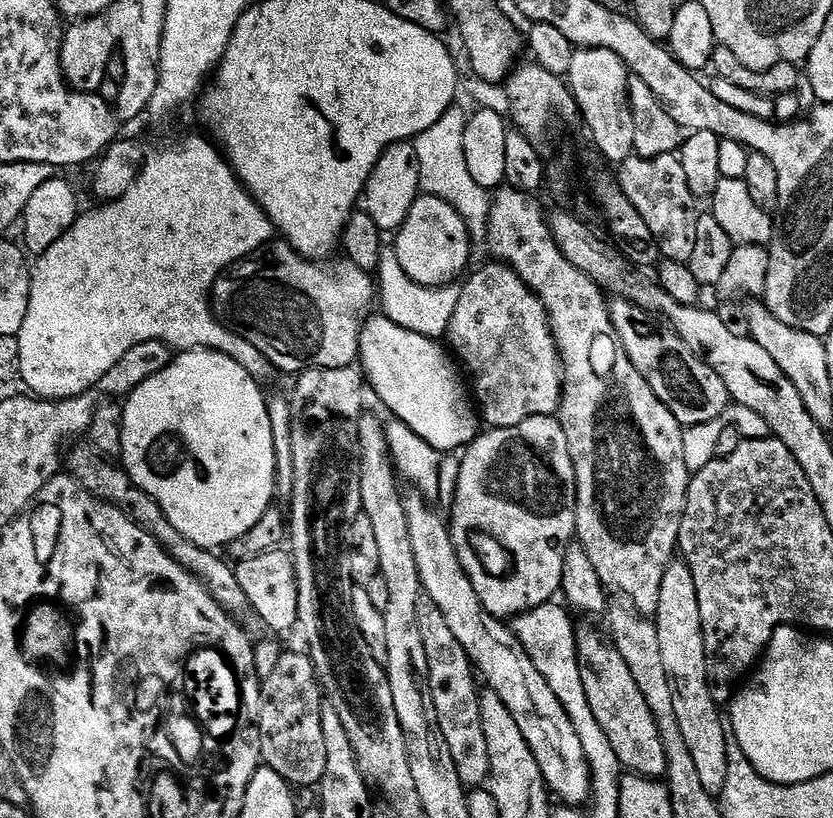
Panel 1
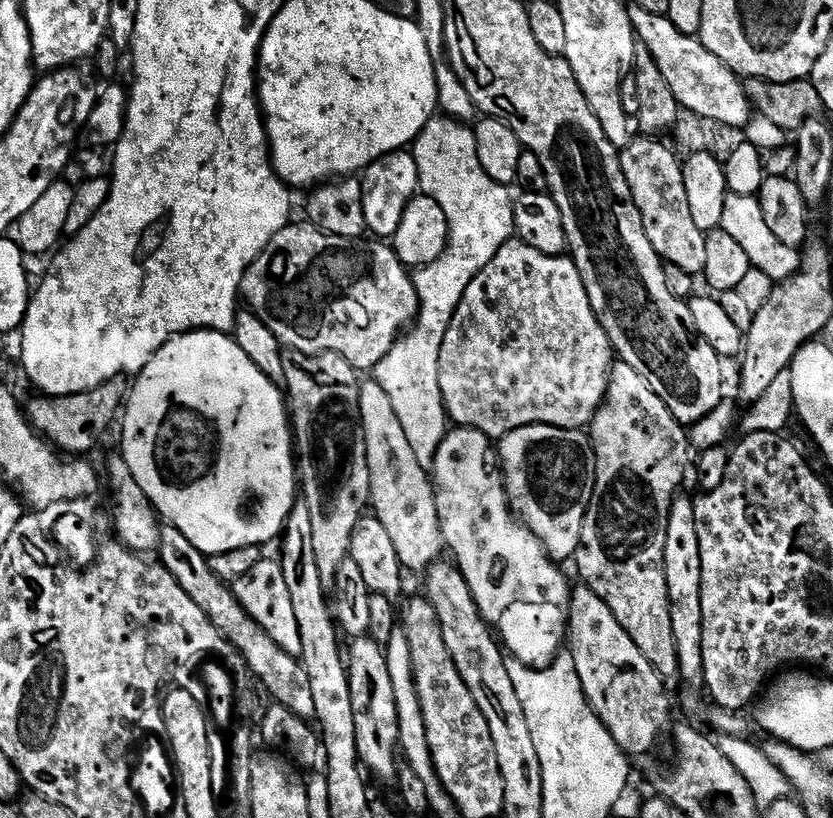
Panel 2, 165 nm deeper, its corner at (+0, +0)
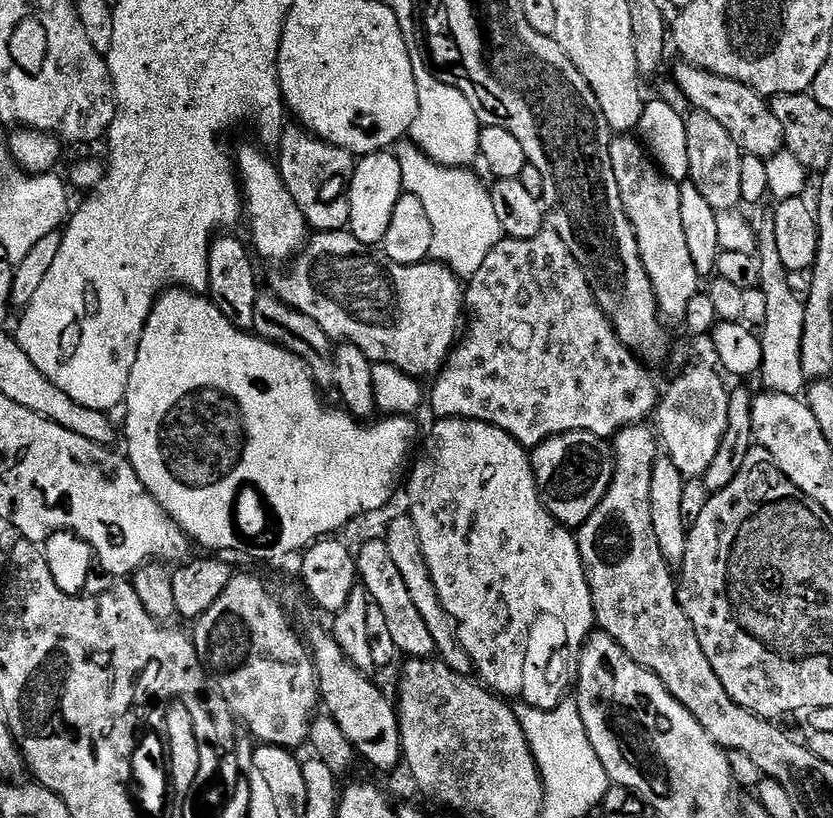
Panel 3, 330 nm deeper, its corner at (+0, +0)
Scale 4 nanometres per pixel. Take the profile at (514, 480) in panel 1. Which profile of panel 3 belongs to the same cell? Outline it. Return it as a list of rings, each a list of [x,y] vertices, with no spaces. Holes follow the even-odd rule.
[[[563,432],[531,449],[530,455],[540,500],[546,510],[558,523],[579,530],[586,518],[594,514],[612,481],[611,443],[605,437],[589,432]]]

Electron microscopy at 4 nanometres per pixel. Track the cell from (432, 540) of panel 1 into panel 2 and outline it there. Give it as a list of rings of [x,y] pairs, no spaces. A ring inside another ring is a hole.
[[[374,378],[360,384],[358,406],[360,430],[366,442],[366,462],[370,466],[371,511],[394,541],[400,567],[409,573],[423,573],[437,563],[441,559],[440,552],[445,551],[429,469],[414,458],[414,449],[402,430],[402,422],[398,422],[398,414],[394,414],[390,398]]]

